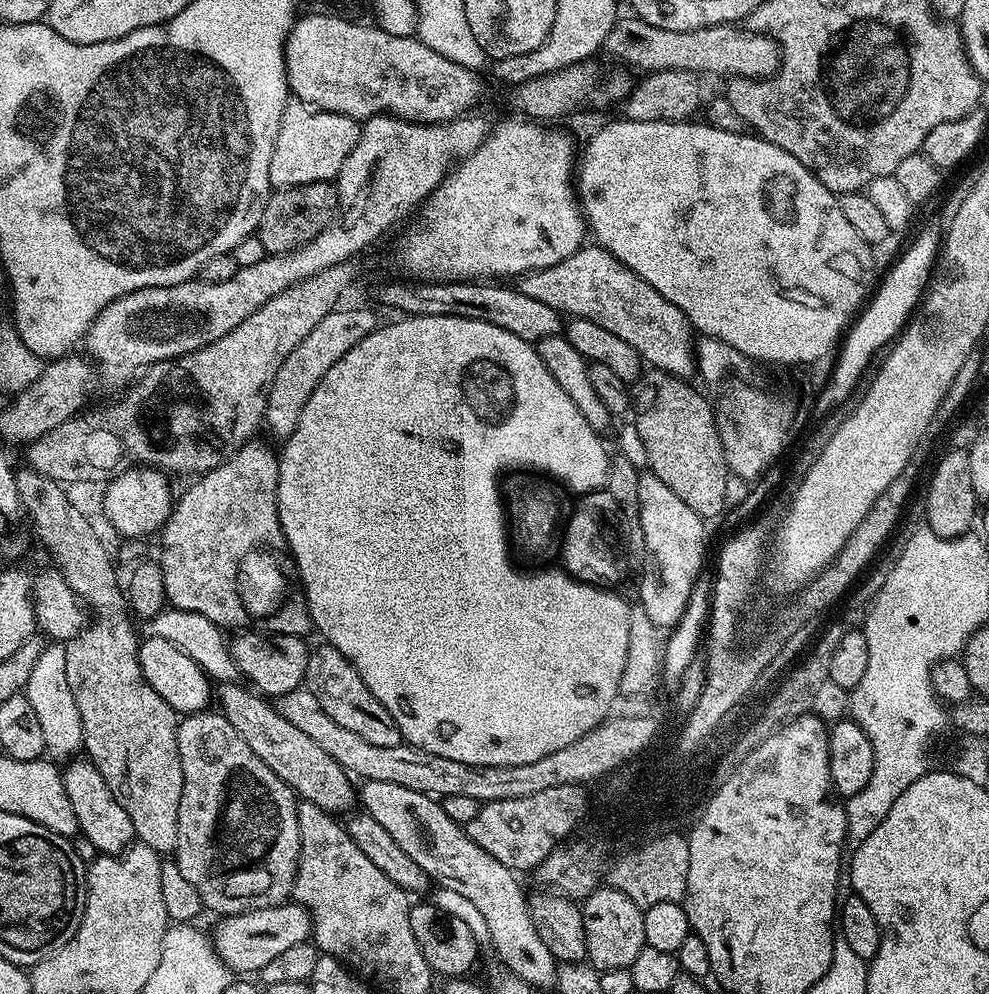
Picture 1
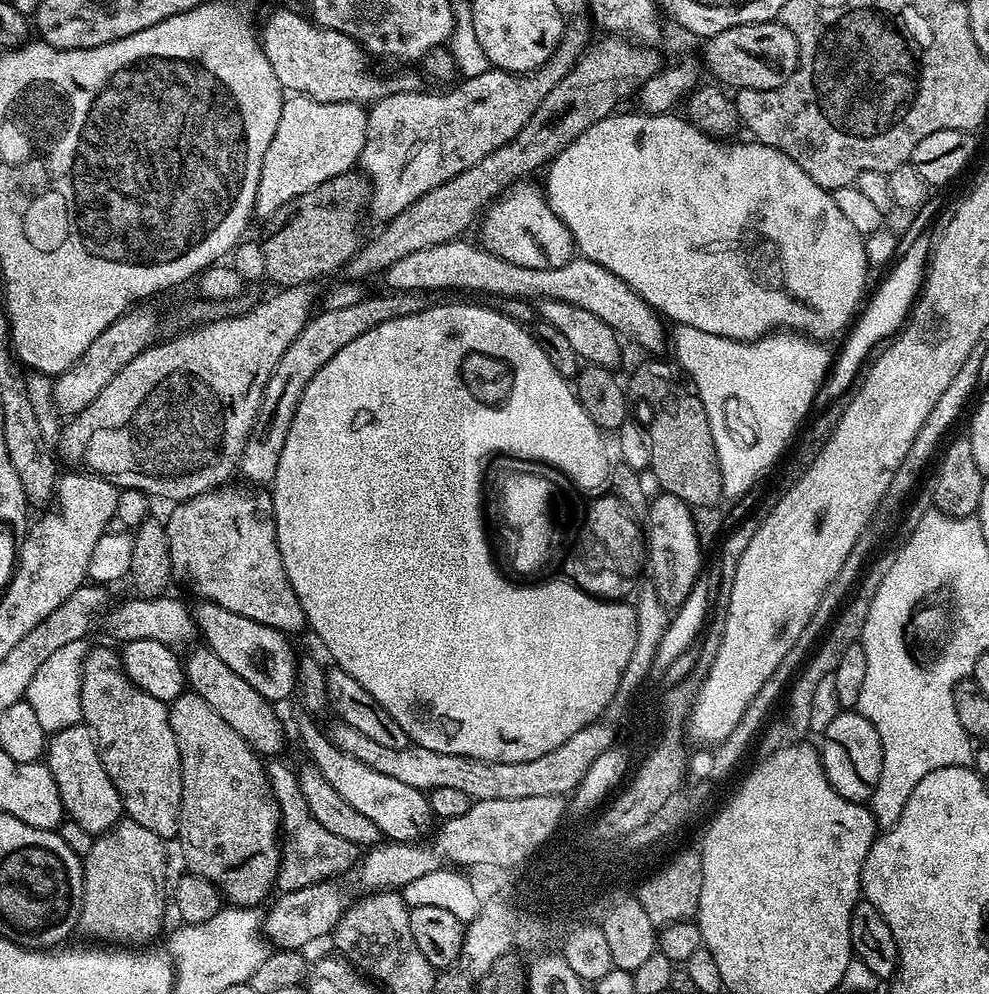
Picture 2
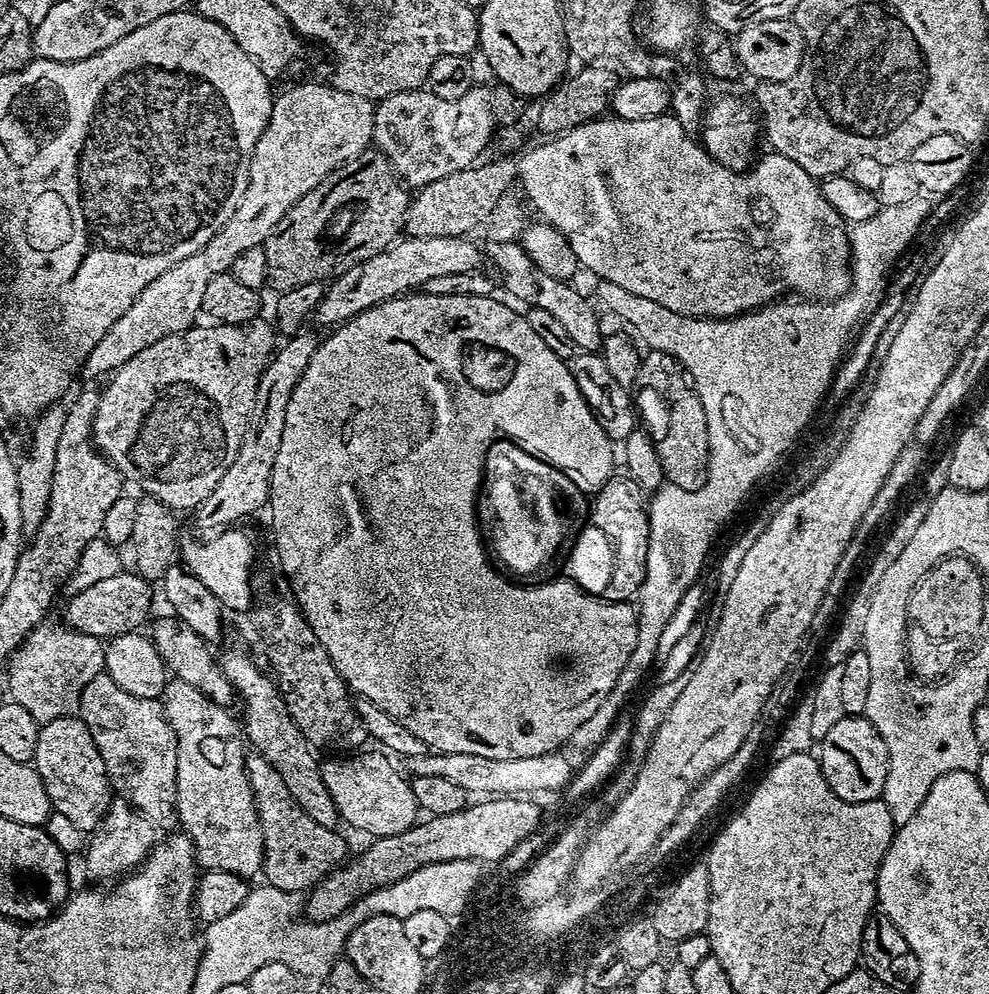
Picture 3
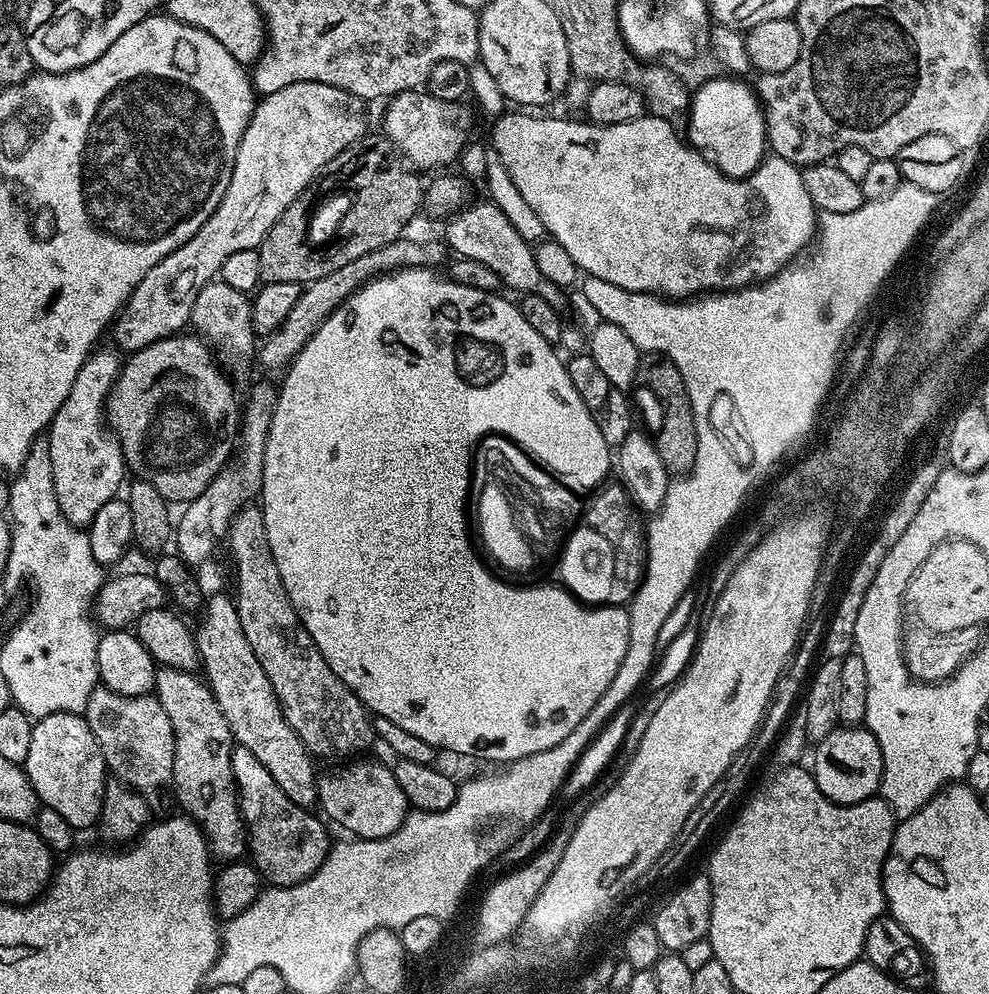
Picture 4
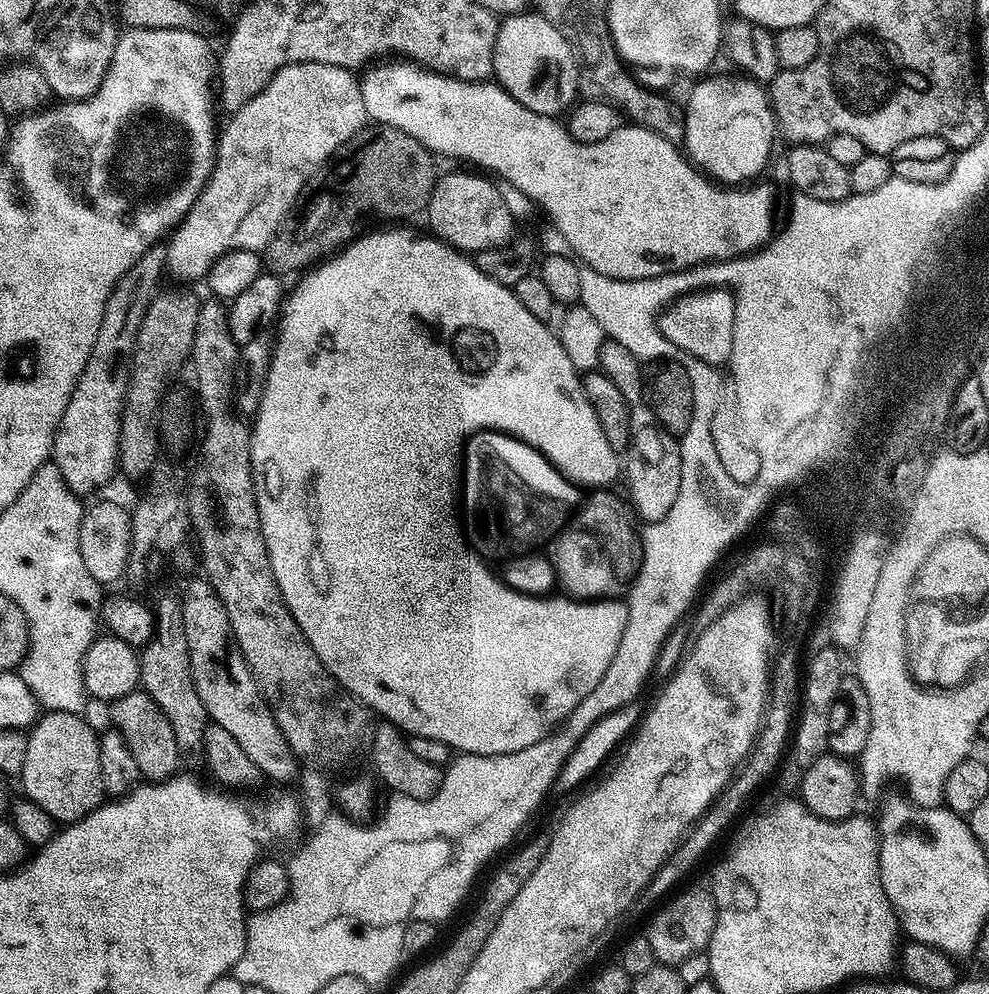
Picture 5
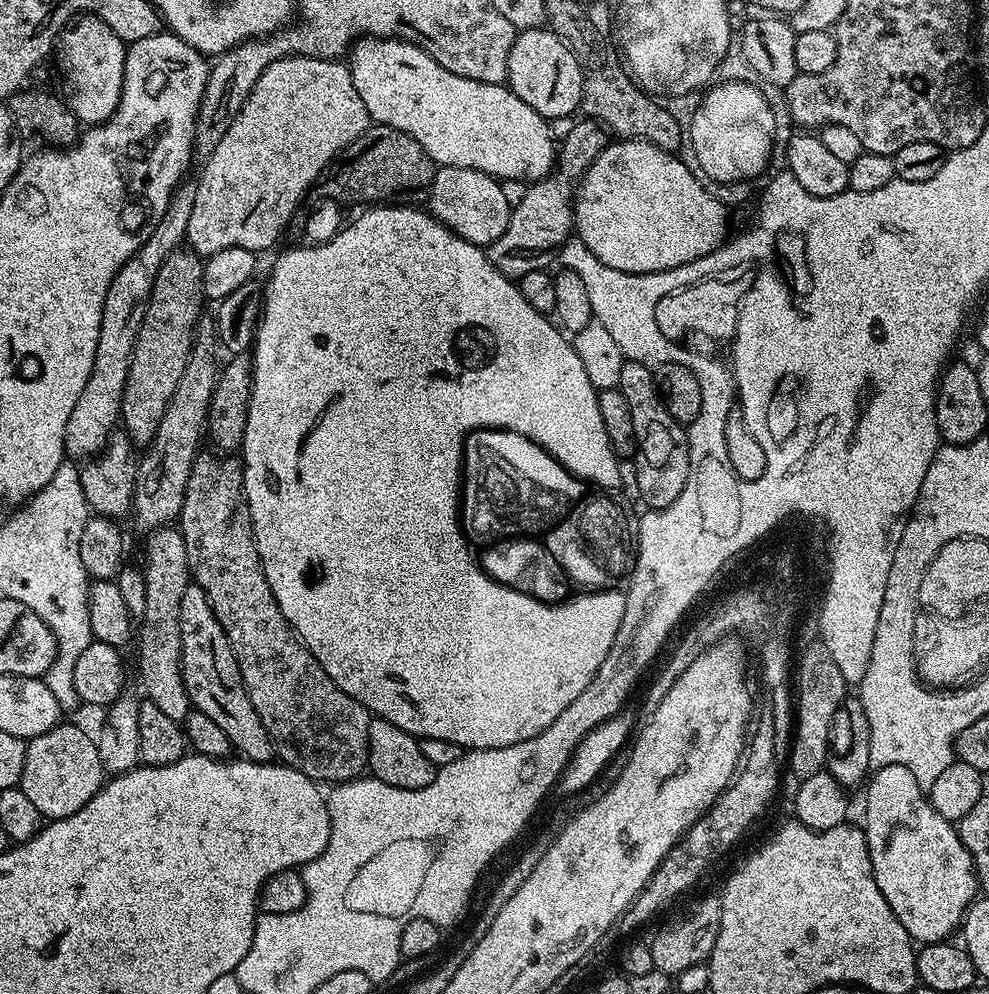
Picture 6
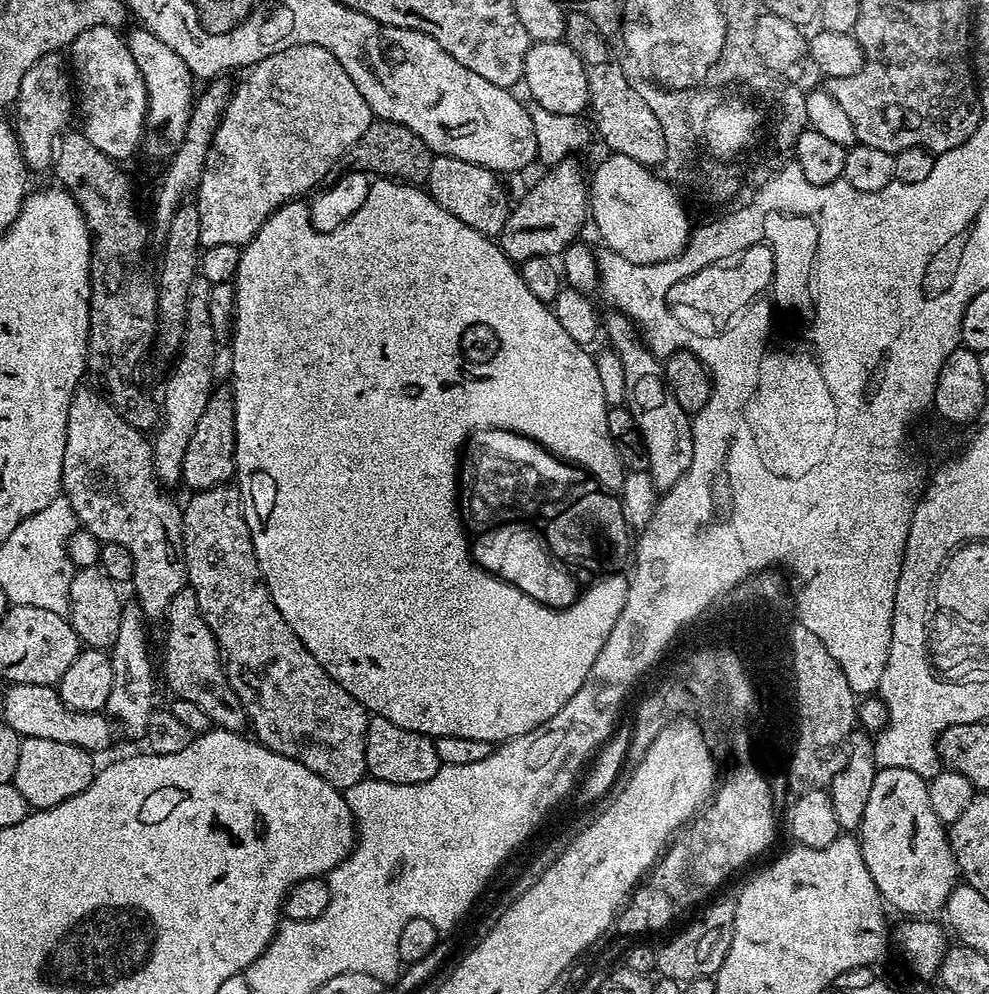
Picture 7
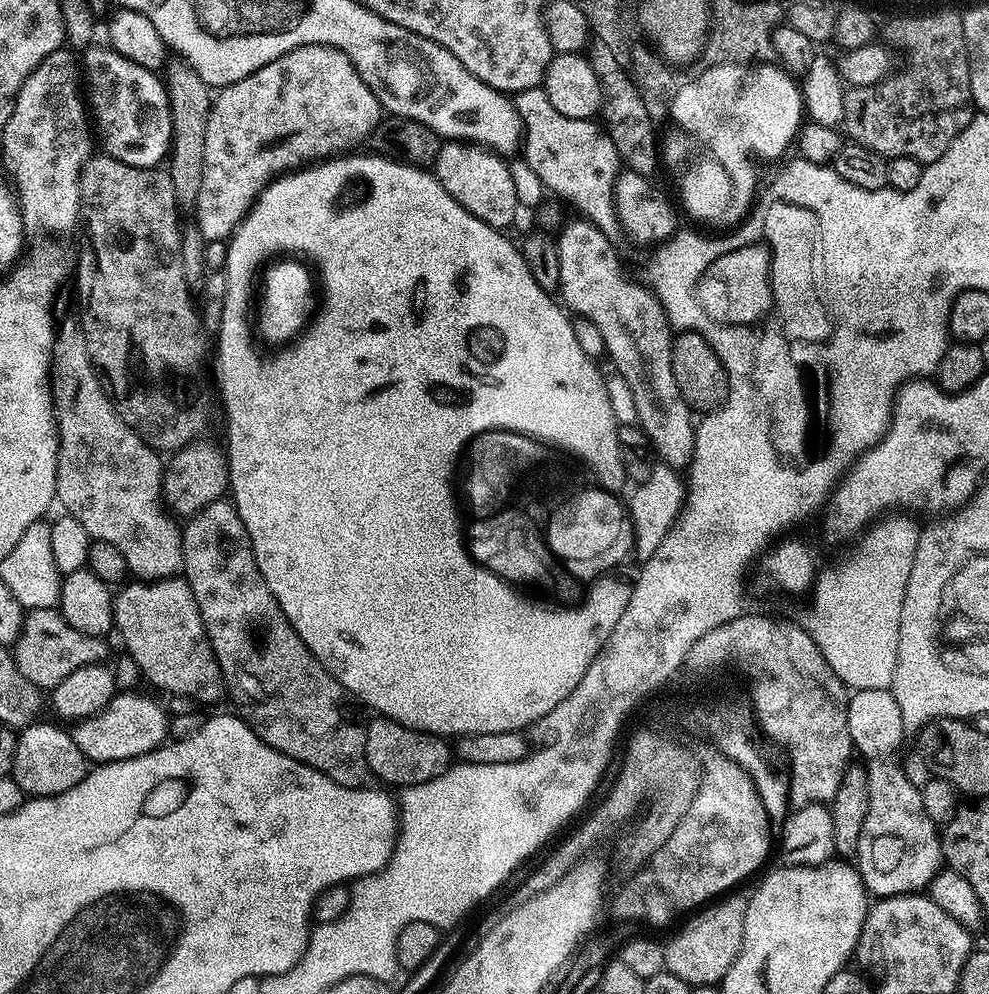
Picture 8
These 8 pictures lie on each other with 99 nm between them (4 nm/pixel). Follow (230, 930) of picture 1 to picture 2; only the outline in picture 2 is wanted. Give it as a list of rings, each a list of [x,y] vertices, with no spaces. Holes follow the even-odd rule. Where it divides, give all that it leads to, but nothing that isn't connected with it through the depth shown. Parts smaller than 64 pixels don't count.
[[[339,879],[323,880],[306,886],[302,890],[277,895],[276,905],[264,916],[263,933],[269,945],[277,949],[304,950],[315,940],[331,937],[337,922],[350,907],[348,892],[340,885]]]

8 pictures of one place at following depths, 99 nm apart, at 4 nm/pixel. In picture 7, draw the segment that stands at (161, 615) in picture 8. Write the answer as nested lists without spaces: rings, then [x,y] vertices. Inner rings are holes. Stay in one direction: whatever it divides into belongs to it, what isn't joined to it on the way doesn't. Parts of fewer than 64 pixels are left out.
[[[186,586],[178,594],[174,594],[168,607],[168,615],[162,621],[162,627],[164,627],[164,680],[168,683],[169,690],[173,692],[171,695],[197,704],[211,718],[215,727],[225,728],[227,732],[243,733],[248,724],[248,715],[244,712],[238,694],[230,686],[220,646],[217,644],[210,626],[206,626],[206,622],[198,610],[198,598],[192,588]]]

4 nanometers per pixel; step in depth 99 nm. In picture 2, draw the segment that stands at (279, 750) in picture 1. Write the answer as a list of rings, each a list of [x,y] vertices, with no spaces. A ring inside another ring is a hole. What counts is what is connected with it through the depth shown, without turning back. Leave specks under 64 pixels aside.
[[[207,646],[193,647],[188,660],[183,661],[184,679],[191,691],[197,692],[210,707],[225,720],[229,726],[239,734],[249,748],[261,757],[272,756],[284,744],[285,729],[279,715],[272,713],[273,705],[258,694],[258,691],[250,686],[241,675],[236,674],[218,658]]]

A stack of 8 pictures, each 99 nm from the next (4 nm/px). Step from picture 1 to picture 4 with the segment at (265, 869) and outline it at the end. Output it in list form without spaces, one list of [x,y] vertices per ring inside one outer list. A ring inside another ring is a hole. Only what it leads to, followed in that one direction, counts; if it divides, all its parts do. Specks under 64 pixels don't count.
[[[165,666],[156,669],[156,701],[166,710],[176,741],[174,742],[174,800],[204,831],[208,850],[224,862],[236,862],[246,852],[244,819],[240,816],[240,802],[236,798],[236,783],[230,766],[234,741],[232,731],[212,697],[207,683],[195,671],[187,672]]]

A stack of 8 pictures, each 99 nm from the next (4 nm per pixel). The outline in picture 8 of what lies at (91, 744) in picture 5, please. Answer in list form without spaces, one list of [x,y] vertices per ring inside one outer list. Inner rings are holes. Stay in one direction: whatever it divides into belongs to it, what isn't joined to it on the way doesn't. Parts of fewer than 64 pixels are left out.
[[[29,723],[16,737],[16,749],[14,750],[14,766],[10,773],[14,782],[32,798],[47,798],[57,796],[82,782],[82,778],[90,771],[90,761],[78,750],[78,746],[72,741],[71,735],[67,731],[62,732],[50,724]]]

